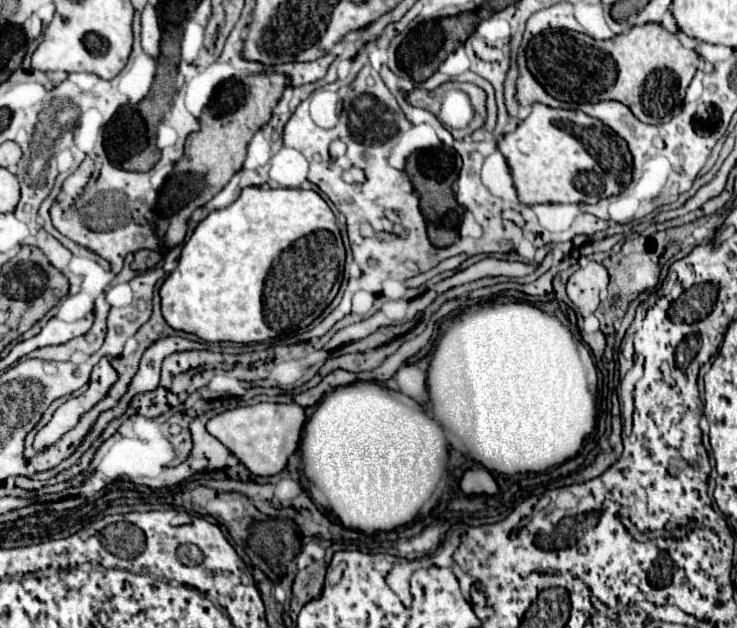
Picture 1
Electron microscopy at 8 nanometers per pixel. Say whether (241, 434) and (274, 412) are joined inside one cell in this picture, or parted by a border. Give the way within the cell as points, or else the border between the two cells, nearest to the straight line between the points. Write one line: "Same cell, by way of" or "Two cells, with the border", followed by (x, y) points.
Same cell, by way of (262, 429)

